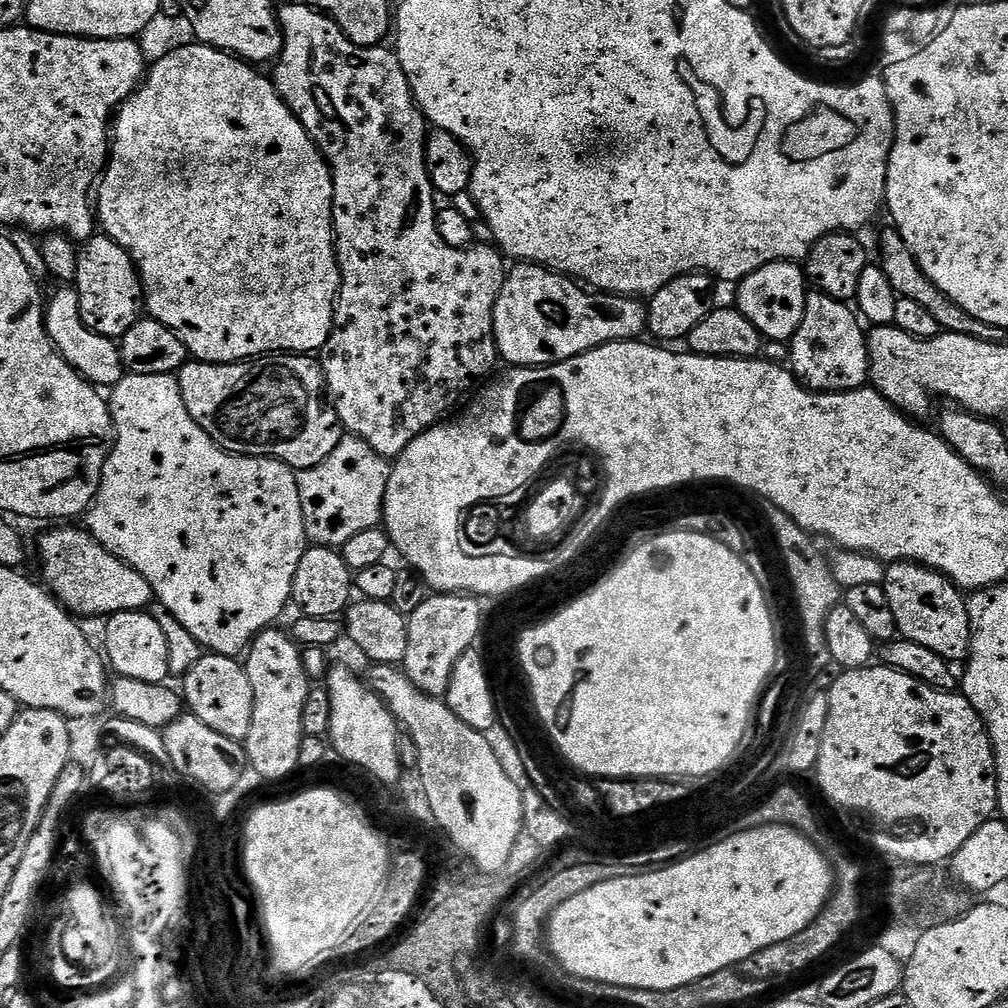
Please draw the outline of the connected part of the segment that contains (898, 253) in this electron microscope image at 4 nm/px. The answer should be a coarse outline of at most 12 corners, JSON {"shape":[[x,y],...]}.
{"shape":[[894,226],[878,265],[897,297],[919,302],[943,331],[991,344],[1005,329],[966,314],[918,266]]}

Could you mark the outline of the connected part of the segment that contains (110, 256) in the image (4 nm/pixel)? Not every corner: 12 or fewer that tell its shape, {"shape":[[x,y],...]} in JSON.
{"shape":[[96,234],[78,252],[82,322],[116,340],[142,318],[128,251]]}

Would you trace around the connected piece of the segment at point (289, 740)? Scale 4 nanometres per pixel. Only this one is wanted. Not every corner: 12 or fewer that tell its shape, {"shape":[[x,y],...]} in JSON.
{"shape":[[279,627],[247,649],[244,741],[261,781],[297,771],[310,679]]}

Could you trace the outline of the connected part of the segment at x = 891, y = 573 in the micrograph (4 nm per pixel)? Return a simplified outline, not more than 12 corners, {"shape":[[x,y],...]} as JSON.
{"shape":[[892,562],[882,576],[897,633],[967,661],[965,593],[935,568]]}

